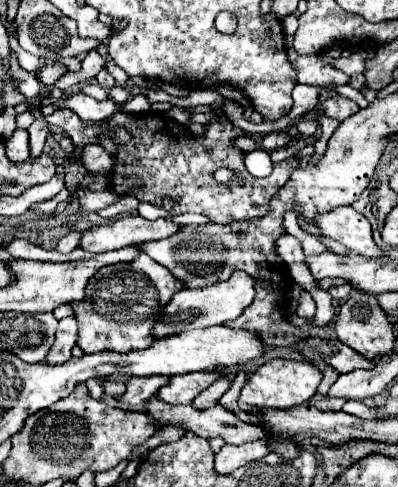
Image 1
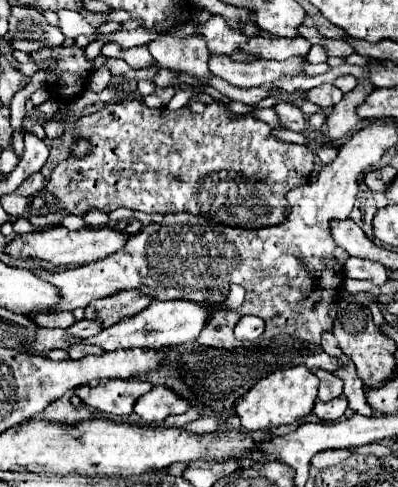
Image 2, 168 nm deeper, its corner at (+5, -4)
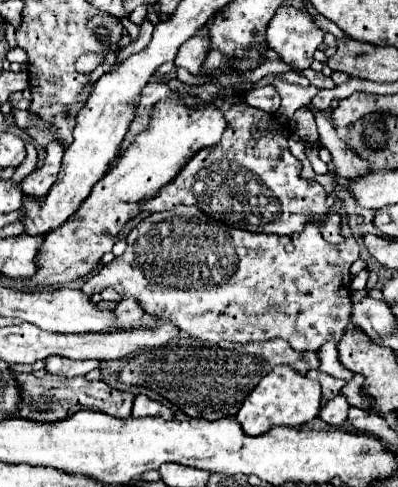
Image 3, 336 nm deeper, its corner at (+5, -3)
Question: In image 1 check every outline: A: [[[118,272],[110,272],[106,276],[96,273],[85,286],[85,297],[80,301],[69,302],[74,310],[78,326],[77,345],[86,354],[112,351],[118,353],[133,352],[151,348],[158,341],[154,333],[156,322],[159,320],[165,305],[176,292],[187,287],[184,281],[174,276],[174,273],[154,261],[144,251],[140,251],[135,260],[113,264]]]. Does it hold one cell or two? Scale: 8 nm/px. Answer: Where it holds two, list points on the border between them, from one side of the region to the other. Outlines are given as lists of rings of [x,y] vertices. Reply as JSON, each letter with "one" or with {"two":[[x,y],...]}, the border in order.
{"A":"one"}

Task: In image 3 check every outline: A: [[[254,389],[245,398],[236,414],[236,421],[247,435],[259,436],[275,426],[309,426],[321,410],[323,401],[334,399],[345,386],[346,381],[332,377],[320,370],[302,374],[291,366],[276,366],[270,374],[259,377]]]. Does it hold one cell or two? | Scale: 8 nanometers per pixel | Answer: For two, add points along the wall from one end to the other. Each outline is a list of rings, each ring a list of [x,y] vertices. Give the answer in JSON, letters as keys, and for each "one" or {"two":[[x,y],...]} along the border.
{"A":{"two":[[310,376],[313,376],[318,381],[323,400]]}}

